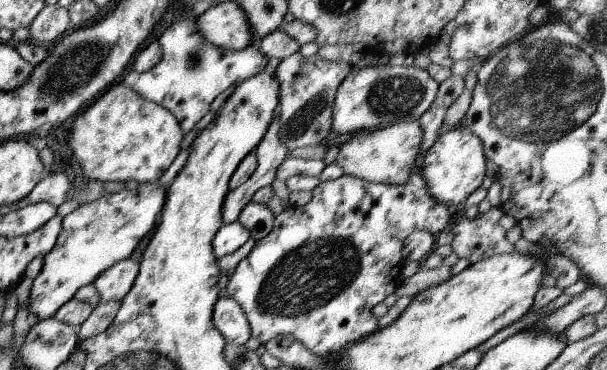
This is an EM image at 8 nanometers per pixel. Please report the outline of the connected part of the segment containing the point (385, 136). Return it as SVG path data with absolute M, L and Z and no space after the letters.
M407 118L383 129L355 133L355 136L339 145L334 163L342 169L343 175L383 185L405 185L409 181L409 173L419 151L419 143L421 127L417 120Z

